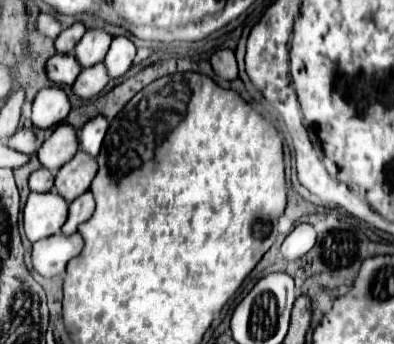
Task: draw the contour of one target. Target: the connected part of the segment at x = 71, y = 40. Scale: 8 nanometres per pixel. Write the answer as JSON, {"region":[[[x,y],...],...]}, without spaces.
{"region":[[[75,23],[69,29],[61,31],[61,35],[55,39],[55,51],[61,53],[61,55],[67,55],[79,43],[83,33],[85,33],[85,27],[81,23]]]}

